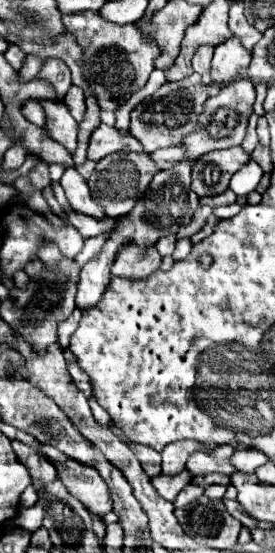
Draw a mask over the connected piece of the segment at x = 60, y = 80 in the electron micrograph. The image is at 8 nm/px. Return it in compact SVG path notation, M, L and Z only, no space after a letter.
M50 58L50 60L46 60L44 66L42 66L42 72L38 72L38 78L40 78L40 80L46 80L46 82L50 82L50 84L54 86L54 90L56 90L56 100L58 100L58 102L64 100L68 88L72 86L70 70L68 70L68 66L64 64L64 60L60 60L60 58Z

